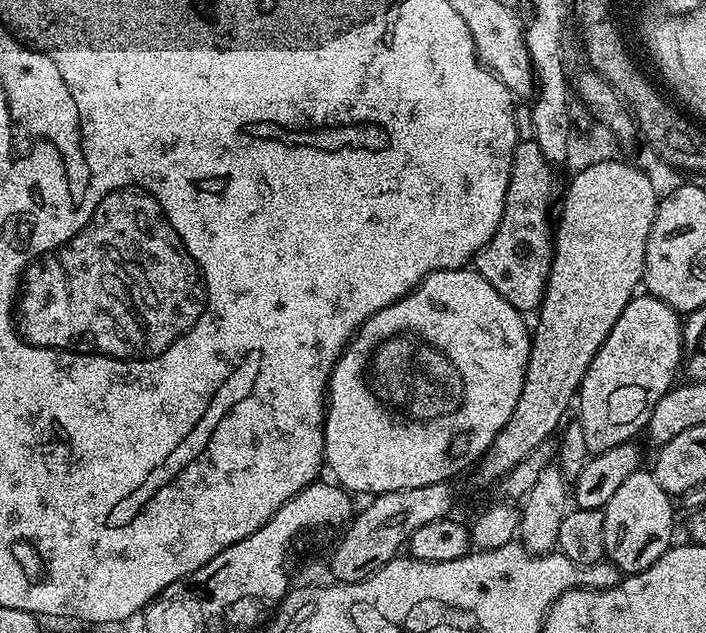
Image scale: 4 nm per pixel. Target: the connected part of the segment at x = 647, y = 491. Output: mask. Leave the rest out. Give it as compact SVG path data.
M651 471L630 474L630 478L618 486L614 498L610 498L603 508L606 518L604 555L607 563L615 566L621 574L641 572L654 566L654 562L658 562L658 558L662 558L662 554L666 554L666 550L674 544L672 504L673 497L658 486L658 478Z

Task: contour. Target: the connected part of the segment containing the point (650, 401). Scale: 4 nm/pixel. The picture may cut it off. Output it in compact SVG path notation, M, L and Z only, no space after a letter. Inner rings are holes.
M637 294L622 310L618 322L614 322L614 330L602 342L598 354L594 354L594 362L586 370L580 383L578 423L582 426L582 434L586 437L589 453L605 452L619 444L627 444L636 435L643 433L648 426L648 419L658 406L658 398L666 394L669 388L677 383L676 368L681 367L684 355L684 330L681 313L673 310L669 304L647 294Z

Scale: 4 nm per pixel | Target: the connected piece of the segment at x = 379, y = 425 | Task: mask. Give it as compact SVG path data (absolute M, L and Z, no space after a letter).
M471 267L447 268L441 272L430 273L425 280L420 281L419 285L403 296L400 300L396 300L390 306L386 306L382 310L375 312L370 319L360 325L355 336L348 341L343 354L338 358L338 362L332 367L332 376L328 380L328 390L326 393L326 411L324 414L324 462L327 471L332 471L335 483L349 493L368 492L379 494L381 492L389 492L390 490L410 490L414 486L430 486L431 484L442 484L451 481L451 476L456 476L459 472L464 472L468 467L471 469L483 457L484 451L494 442L494 438L502 430L502 426L506 426L508 419L514 414L514 406L518 406L518 394L522 394L522 386L524 385L524 375L526 374L526 366L528 365L528 355L532 349L532 337L530 328L524 325L525 317L514 306L510 306L510 302L506 302L506 298L502 298L502 294L498 294L498 290L494 290L494 286L490 286L490 282L486 282L486 278L482 278L480 273Z

